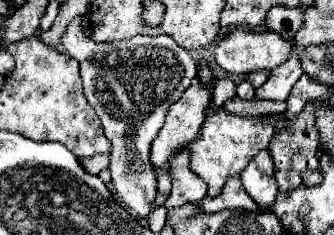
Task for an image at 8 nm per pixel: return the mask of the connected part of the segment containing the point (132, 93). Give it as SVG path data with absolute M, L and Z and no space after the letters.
M76 16L64 36L64 50L80 62L80 76L84 84L84 96L98 114L104 136L112 144L110 174L118 198L148 218L154 212L154 200L158 194L156 170L150 162L150 146L156 138L168 108L178 102L190 82L196 78L196 68L190 68L190 60L182 60L182 48L170 36L134 36L118 42L94 42L84 36L84 16Z

